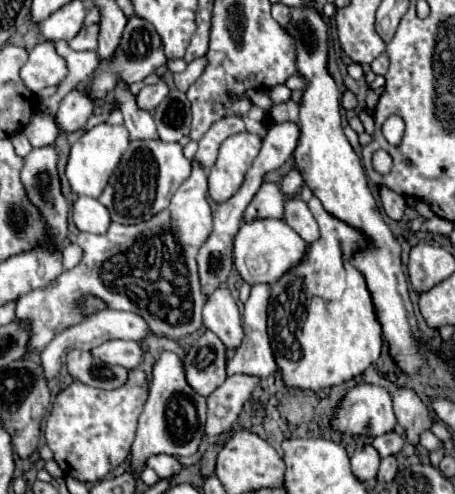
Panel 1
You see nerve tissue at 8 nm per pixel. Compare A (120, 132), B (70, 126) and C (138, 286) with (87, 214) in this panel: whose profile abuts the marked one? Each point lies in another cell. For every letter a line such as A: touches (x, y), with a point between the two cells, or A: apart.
A: touches (87, 196)
B: apart
C: touches (95, 233)

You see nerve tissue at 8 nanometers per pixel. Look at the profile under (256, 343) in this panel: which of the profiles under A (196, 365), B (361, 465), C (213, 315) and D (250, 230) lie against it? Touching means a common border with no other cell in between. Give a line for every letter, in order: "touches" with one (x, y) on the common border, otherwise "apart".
A: touches (226, 367)
B: apart
C: touches (243, 329)
D: touches (261, 283)

